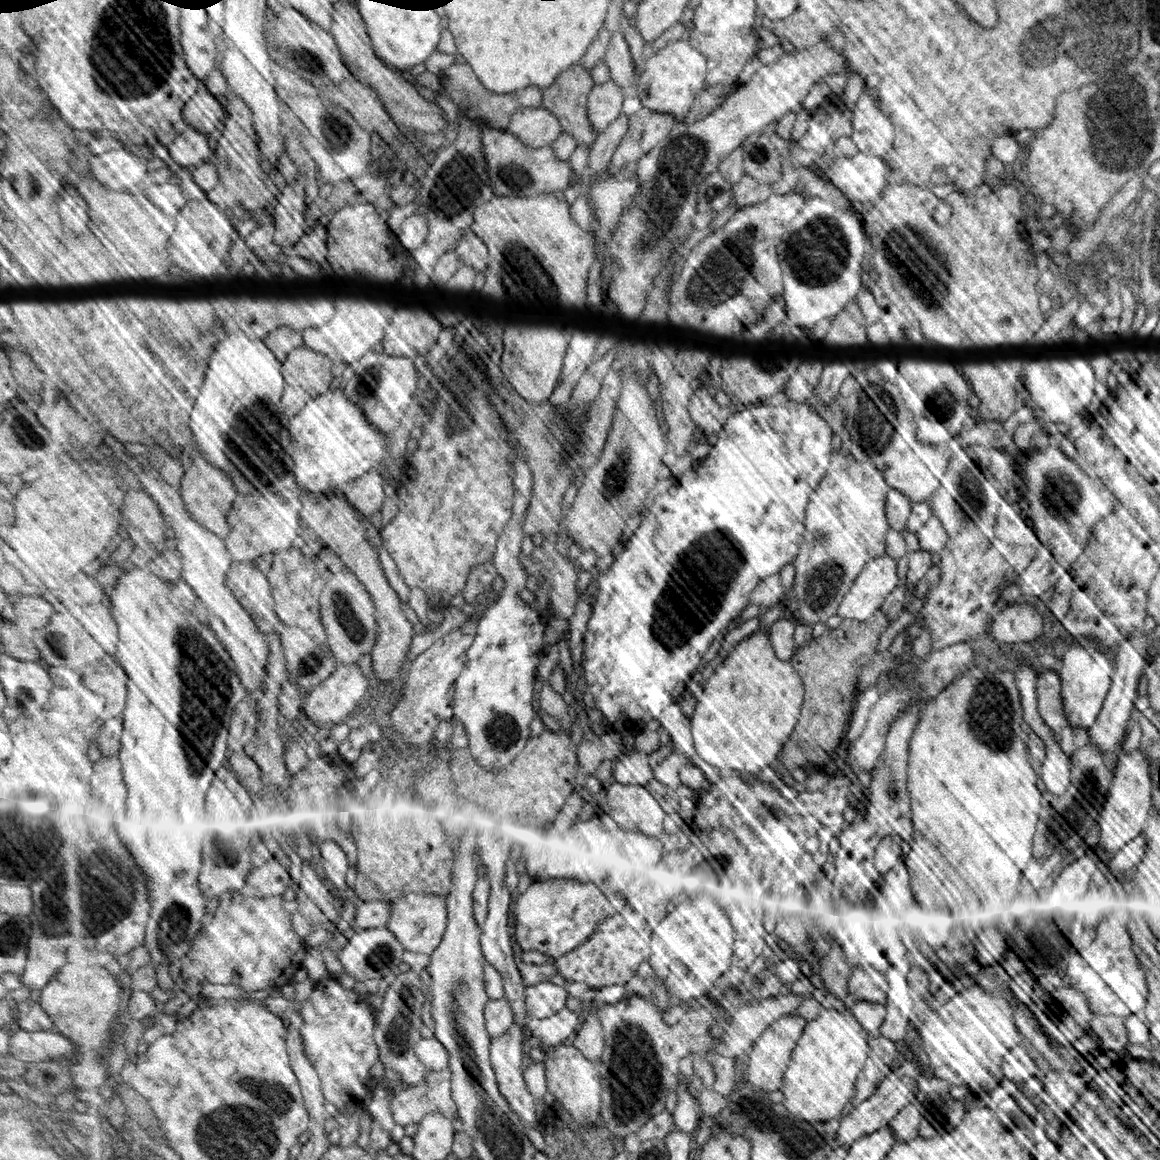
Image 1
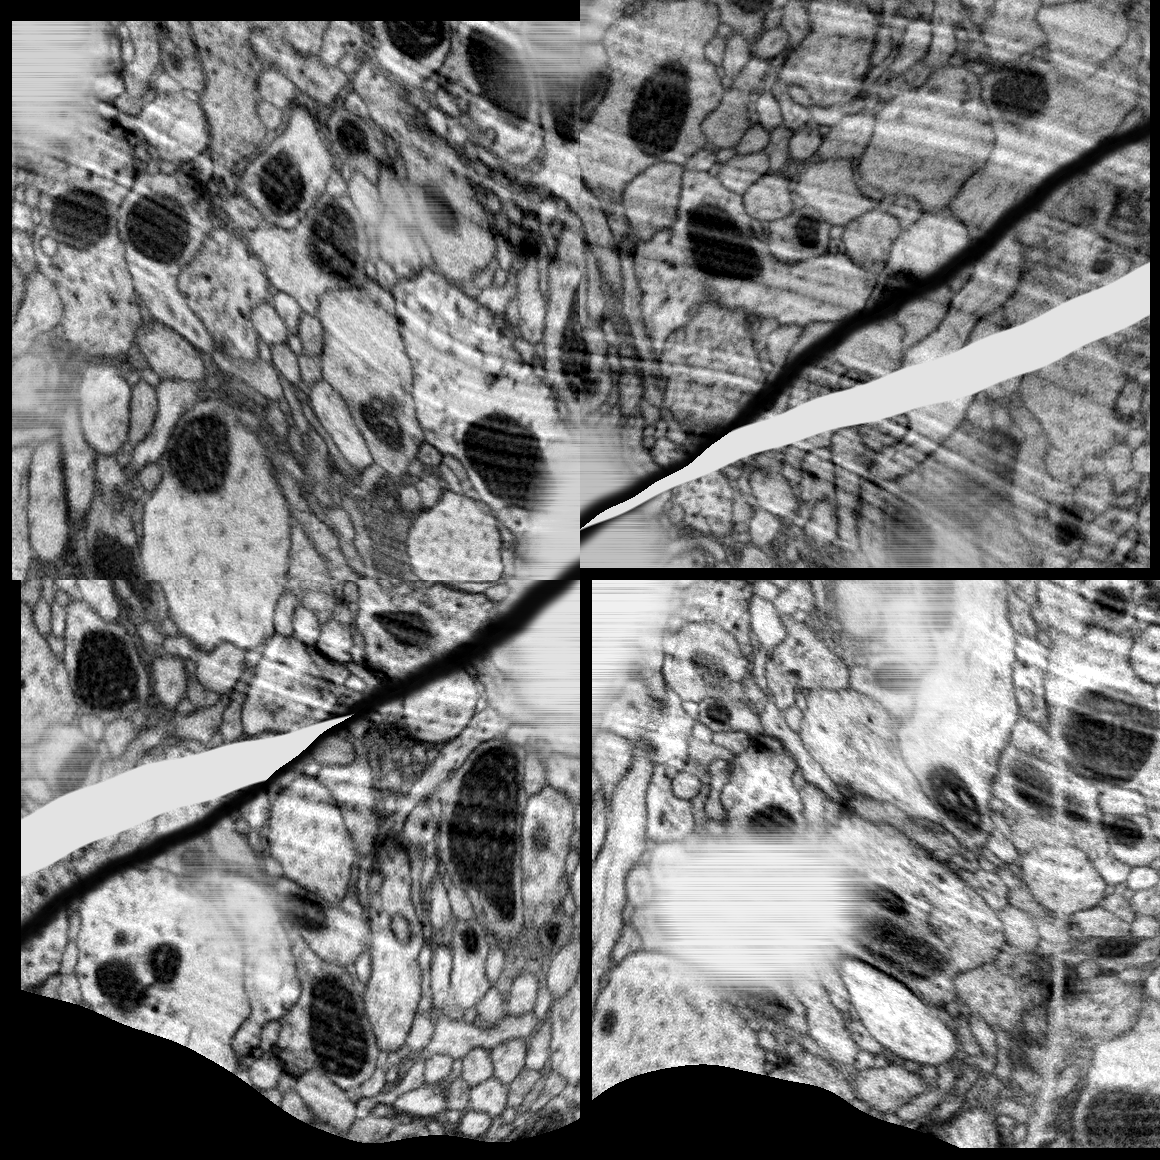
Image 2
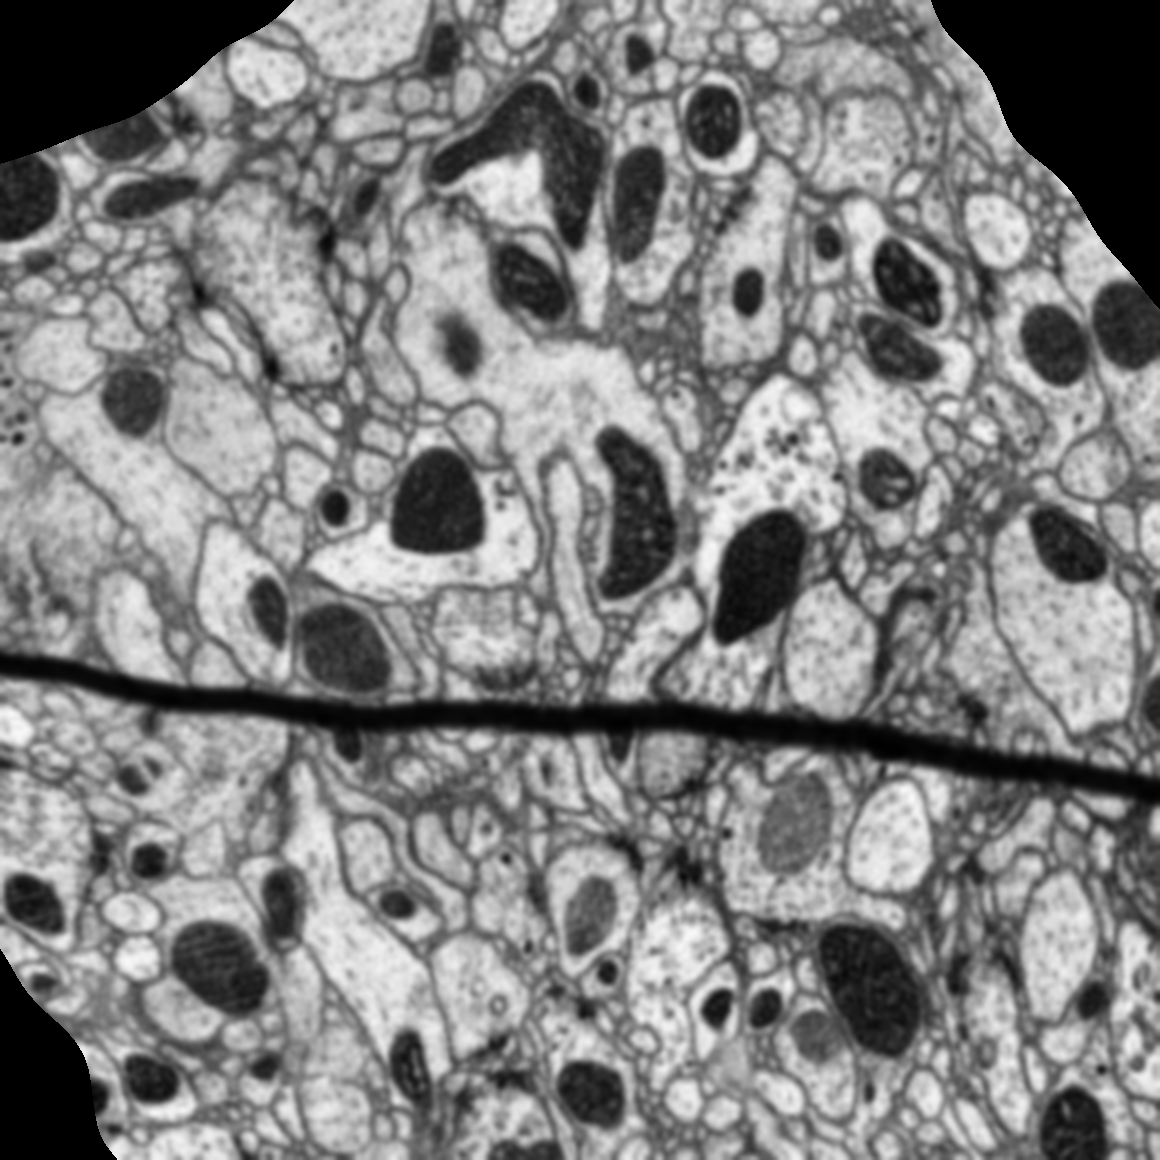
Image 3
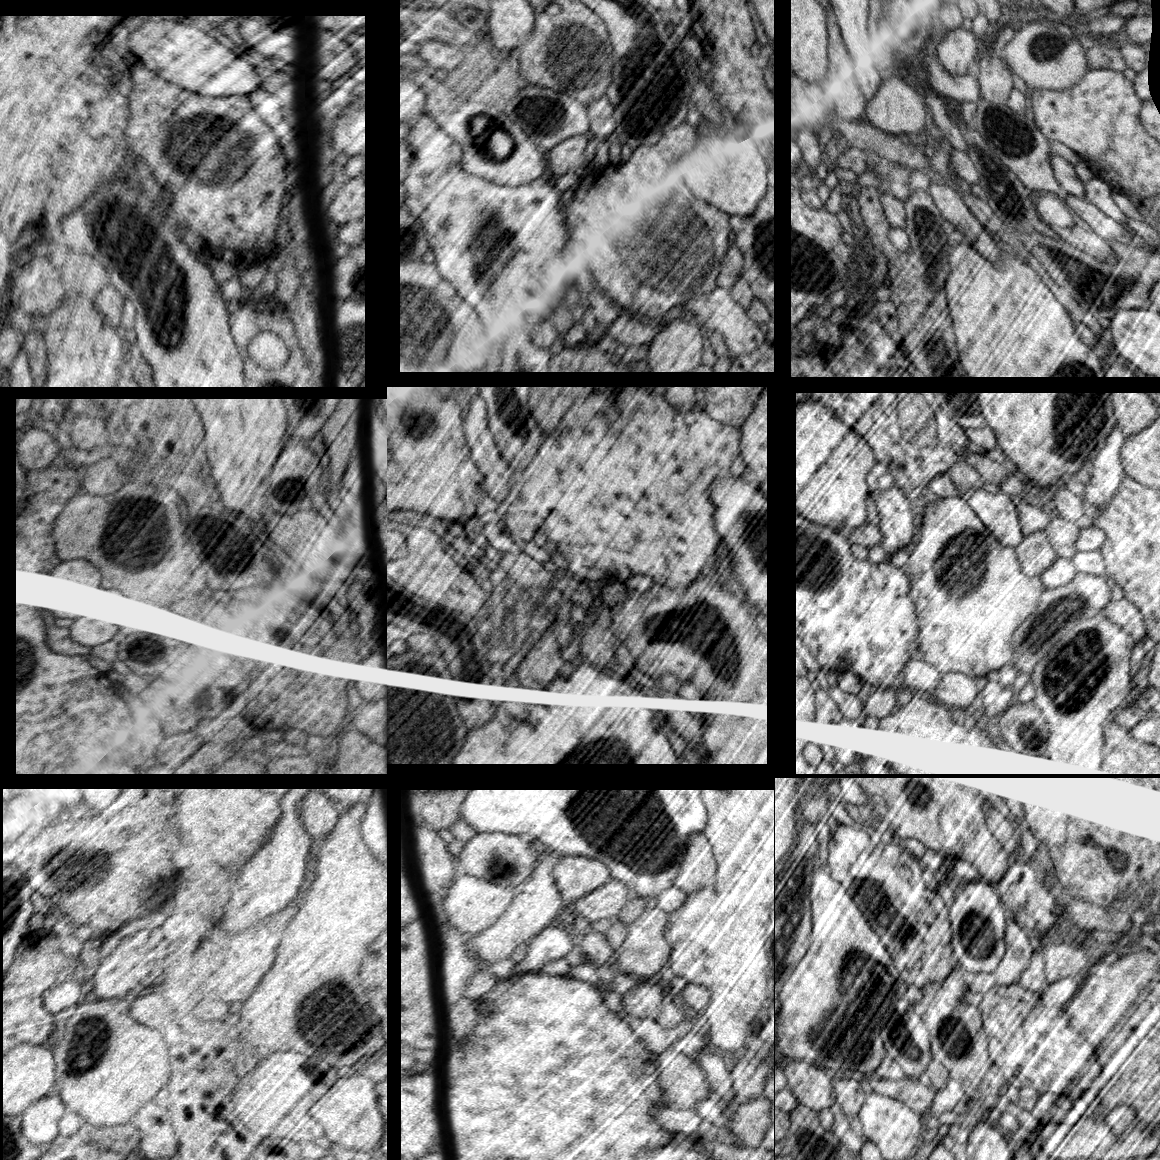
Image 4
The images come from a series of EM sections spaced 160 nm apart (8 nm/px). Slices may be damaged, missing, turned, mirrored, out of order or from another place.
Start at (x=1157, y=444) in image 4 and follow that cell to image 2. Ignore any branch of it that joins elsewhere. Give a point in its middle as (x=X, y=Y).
(x=167, y=351)

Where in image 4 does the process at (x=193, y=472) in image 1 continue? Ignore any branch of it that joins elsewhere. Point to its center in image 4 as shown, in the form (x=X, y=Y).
(x=360, y=769)

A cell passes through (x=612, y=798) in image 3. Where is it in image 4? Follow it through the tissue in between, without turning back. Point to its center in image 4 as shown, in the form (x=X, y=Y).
(x=497, y=474)

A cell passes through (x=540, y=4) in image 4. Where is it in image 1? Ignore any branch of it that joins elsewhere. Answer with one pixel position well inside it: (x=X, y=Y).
(x=575, y=1083)

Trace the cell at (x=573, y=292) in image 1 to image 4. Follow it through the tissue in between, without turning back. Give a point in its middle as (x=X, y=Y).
(x=758, y=827)

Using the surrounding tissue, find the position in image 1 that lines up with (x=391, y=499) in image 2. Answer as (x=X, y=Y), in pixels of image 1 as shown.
(x=817, y=653)

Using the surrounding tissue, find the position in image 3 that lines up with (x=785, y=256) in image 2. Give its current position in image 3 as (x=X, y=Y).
(x=366, y=531)

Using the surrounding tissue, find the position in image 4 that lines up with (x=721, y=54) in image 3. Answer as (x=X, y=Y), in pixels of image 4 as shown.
(x=1015, y=984)

